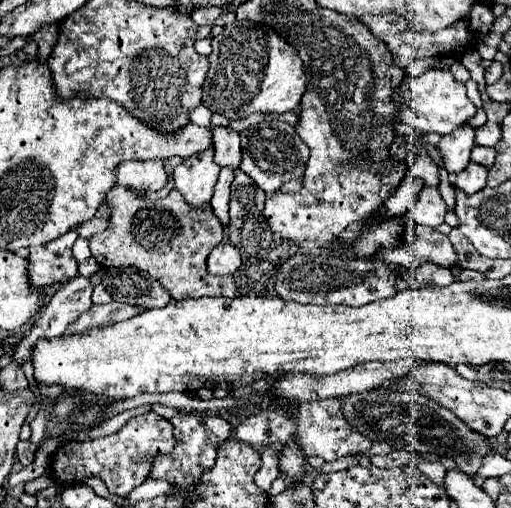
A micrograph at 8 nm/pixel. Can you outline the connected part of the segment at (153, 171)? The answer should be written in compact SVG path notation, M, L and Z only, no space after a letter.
M161 159L125 161L117 167L117 183L137 191L159 191L167 185L167 173Z

